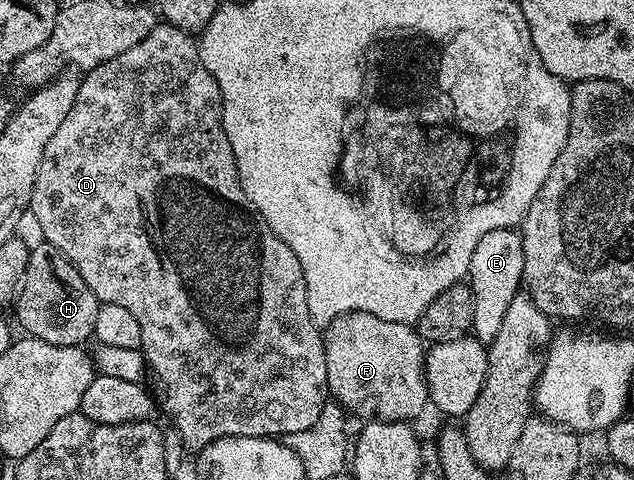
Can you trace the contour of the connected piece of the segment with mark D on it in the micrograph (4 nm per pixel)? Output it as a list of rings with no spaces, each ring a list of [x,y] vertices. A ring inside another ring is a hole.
[[[167,22],[157,23],[156,28],[150,30],[150,34],[146,34],[146,38],[142,38],[142,42],[138,42],[138,46],[130,46],[130,50],[126,50],[123,54],[118,54],[118,58],[110,58],[110,62],[102,62],[98,67],[89,68],[83,73],[80,80],[80,89],[74,98],[74,106],[70,106],[70,114],[66,114],[66,119],[62,121],[62,126],[58,126],[58,130],[54,133],[54,138],[50,138],[50,142],[46,142],[46,150],[42,154],[42,162],[38,166],[38,174],[34,178],[30,216],[36,219],[36,224],[40,227],[41,234],[44,235],[41,236],[43,243],[52,244],[58,250],[62,250],[62,254],[66,254],[66,258],[70,258],[70,262],[74,262],[78,274],[82,274],[82,278],[86,278],[86,286],[90,286],[90,290],[94,290],[94,294],[100,299],[101,304],[123,306],[125,310],[130,310],[130,314],[134,314],[134,318],[138,318],[138,326],[142,330],[140,348],[144,353],[145,361],[150,365],[151,371],[153,368],[161,382],[168,387],[168,393],[164,396],[164,404],[162,400],[163,411],[164,408],[168,411],[168,416],[172,419],[172,424],[176,427],[177,434],[193,450],[202,449],[210,442],[214,442],[218,438],[226,438],[227,436],[283,438],[288,435],[297,434],[298,431],[307,430],[310,426],[314,426],[314,422],[317,422],[324,404],[327,404],[330,400],[330,393],[328,391],[328,379],[326,378],[324,338],[321,329],[316,329],[319,328],[317,321],[313,320],[310,314],[306,278],[302,274],[302,262],[294,254],[294,250],[290,250],[290,246],[286,246],[286,242],[282,242],[282,238],[278,238],[278,234],[274,234],[274,230],[270,230],[270,226],[264,221],[260,211],[252,205],[250,198],[246,198],[246,194],[242,190],[240,179],[238,178],[238,170],[234,162],[234,150],[230,150],[230,138],[226,138],[224,103],[222,102],[222,94],[218,90],[218,82],[210,74],[210,70],[206,70],[206,66],[201,62],[197,41],[189,33]]]

